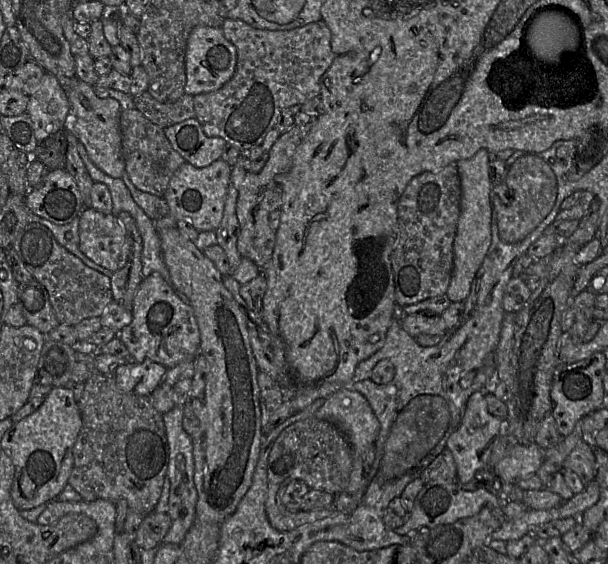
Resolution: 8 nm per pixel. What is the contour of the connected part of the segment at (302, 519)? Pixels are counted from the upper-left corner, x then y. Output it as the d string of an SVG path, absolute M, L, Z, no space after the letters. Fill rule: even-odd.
M312 416L286 427L274 441L267 462L265 512L270 525L278 531L285 532L330 516L335 511L333 506L309 511L287 510L280 502L279 490L285 481L296 479L307 484L309 489L337 494L345 490L352 464L351 447L332 423Z

